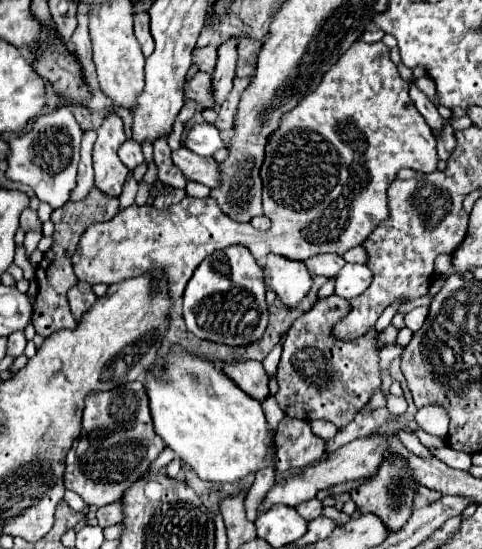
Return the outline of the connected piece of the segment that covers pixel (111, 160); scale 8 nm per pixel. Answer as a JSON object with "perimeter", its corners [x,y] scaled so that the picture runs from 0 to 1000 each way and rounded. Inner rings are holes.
{"perimeter":[[[228,206],[199,235],[203,253],[195,260],[195,341],[228,359],[249,359],[257,330],[266,322],[261,301],[245,290],[245,271],[261,257],[253,220],[241,206]]]}

